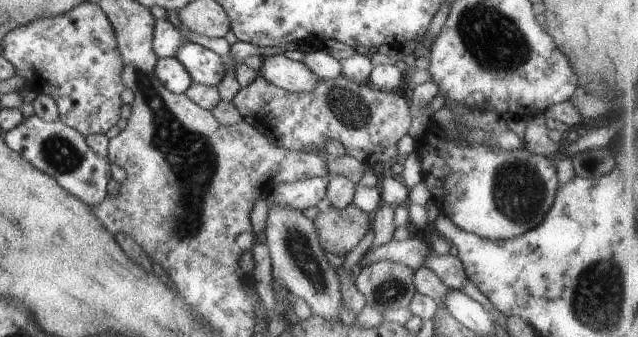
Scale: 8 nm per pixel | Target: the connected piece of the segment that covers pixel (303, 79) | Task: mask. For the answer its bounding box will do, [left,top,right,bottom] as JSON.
[258,55,321,93]

